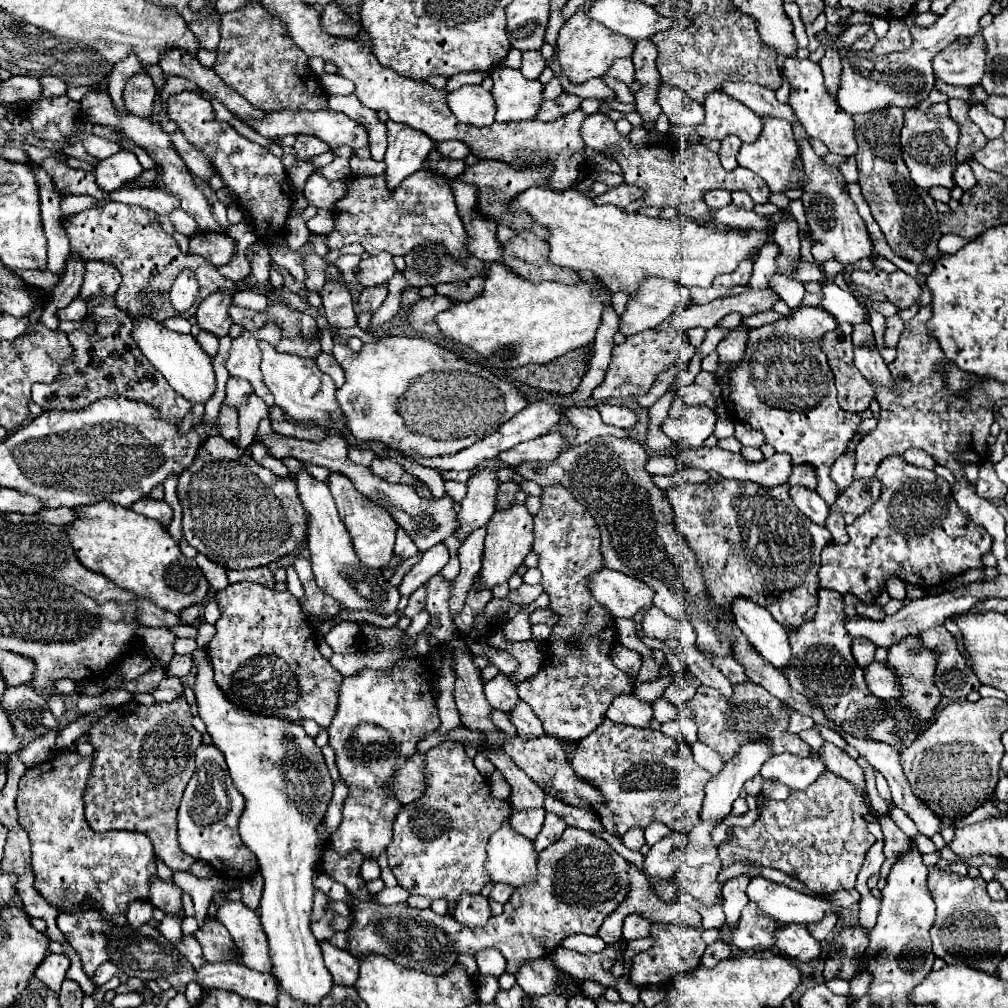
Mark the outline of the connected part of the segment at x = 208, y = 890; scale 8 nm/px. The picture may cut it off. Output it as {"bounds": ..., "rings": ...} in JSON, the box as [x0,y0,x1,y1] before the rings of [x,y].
{"bounds":[172,872,241,926],"rings":[[[174,872],[172,882],[182,888],[184,892],[188,892],[194,900],[195,917],[198,926],[202,926],[204,918],[207,918],[208,906],[212,902],[212,896],[217,890],[231,890],[239,889],[241,884],[236,884],[234,880],[220,880],[218,876],[212,878],[196,878],[190,872]]]}

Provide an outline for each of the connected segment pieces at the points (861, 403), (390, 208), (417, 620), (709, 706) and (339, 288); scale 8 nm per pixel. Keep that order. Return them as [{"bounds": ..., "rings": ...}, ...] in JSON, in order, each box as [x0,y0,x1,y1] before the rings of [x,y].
[{"bounds":[820,324,874,414],"rings":[[[838,324],[836,330],[820,338],[820,348],[826,354],[828,364],[834,372],[840,408],[846,412],[862,414],[864,410],[868,410],[874,398],[874,390],[864,380],[864,376],[856,372],[856,366],[852,360],[852,354],[854,354],[852,330],[854,330],[852,324]]]},{"bounds":[328,168,472,260],"rings":[[[422,168],[422,172],[404,180],[396,192],[386,188],[384,176],[350,176],[348,182],[350,194],[334,208],[334,230],[328,234],[328,246],[332,250],[358,242],[368,254],[388,252],[392,256],[406,256],[422,242],[442,242],[456,260],[472,256],[466,246],[466,228],[444,178],[436,178],[432,172]]]},{"bounds":[406,610,430,638],"rings":[[[420,610],[420,614],[416,614],[416,616],[412,618],[412,624],[406,628],[406,632],[408,632],[410,636],[414,636],[414,638],[416,638],[416,636],[426,628],[428,620],[430,620],[428,610]]]},{"bounds":[690,682,812,762],"rings":[[[744,682],[744,684],[734,686],[734,696],[730,700],[720,696],[714,688],[700,684],[694,698],[692,698],[690,712],[692,712],[692,718],[698,726],[698,740],[708,744],[710,748],[714,748],[724,762],[730,760],[742,744],[752,742],[752,740],[760,740],[760,738],[772,740],[774,754],[792,752],[798,756],[810,756],[812,748],[804,740],[788,734],[786,728],[776,730],[776,726],[780,726],[780,724],[772,722],[772,710],[786,710],[786,706],[784,706],[784,702],[776,700],[774,696],[768,696],[768,692],[764,692],[764,688],[760,688],[758,684]]]},{"bounds":[320,280,358,328],"rings":[[[340,280],[326,282],[324,288],[320,290],[320,296],[324,298],[324,308],[326,308],[326,318],[330,326],[336,328],[350,328],[358,324],[356,312],[354,312],[354,302],[350,296],[350,290],[344,286]]]}]

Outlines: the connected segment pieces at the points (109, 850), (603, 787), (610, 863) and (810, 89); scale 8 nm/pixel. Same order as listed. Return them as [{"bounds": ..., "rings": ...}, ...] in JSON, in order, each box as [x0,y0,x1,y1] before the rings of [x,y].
[{"bounds":[16,752,156,914],"rings":[[[62,752],[62,760],[46,760],[42,764],[30,766],[20,778],[20,790],[16,798],[18,824],[28,832],[32,842],[32,866],[34,866],[34,888],[58,910],[76,912],[82,910],[82,900],[92,896],[94,902],[108,914],[126,912],[132,900],[148,900],[148,880],[156,874],[152,842],[142,832],[110,830],[94,832],[84,816],[84,788],[92,772],[92,756],[82,756],[78,752]]]},{"bounds":[570,720,712,836],"rings":[[[604,720],[594,732],[590,732],[586,738],[578,742],[578,750],[570,754],[572,768],[578,776],[586,778],[588,782],[596,784],[596,788],[606,796],[606,806],[598,808],[600,820],[604,828],[616,836],[622,836],[632,826],[646,828],[650,822],[662,822],[670,830],[678,832],[690,832],[696,824],[700,824],[700,808],[704,800],[704,786],[712,778],[712,774],[704,768],[700,768],[692,760],[690,746],[664,736],[660,730],[652,728],[634,728],[626,724],[616,724],[612,720]]]},{"bounds":[318,828,630,974],"rings":[[[566,828],[556,844],[538,854],[536,884],[516,890],[504,904],[504,912],[500,916],[490,916],[484,928],[462,926],[452,914],[440,916],[432,908],[420,910],[408,902],[392,906],[376,902],[374,896],[368,894],[366,880],[360,876],[362,862],[364,856],[358,852],[338,856],[330,846],[318,860],[318,872],[340,882],[352,896],[348,904],[352,924],[348,928],[346,950],[356,958],[380,954],[404,968],[428,974],[448,974],[458,964],[460,952],[474,956],[484,948],[500,950],[506,958],[506,972],[516,974],[526,962],[554,952],[568,934],[598,934],[602,922],[630,892],[628,862],[616,854],[606,840],[580,828]]]},{"bounds":[782,58,856,156],"rings":[[[786,58],[784,60],[784,70],[782,74],[790,82],[790,96],[788,104],[792,106],[794,114],[798,116],[800,124],[804,126],[806,134],[810,138],[822,140],[830,152],[834,154],[844,154],[844,156],[854,156],[856,154],[856,140],[854,140],[854,120],[848,116],[826,92],[824,86],[824,76],[820,72],[820,66],[812,60],[798,60],[798,58]]]}]

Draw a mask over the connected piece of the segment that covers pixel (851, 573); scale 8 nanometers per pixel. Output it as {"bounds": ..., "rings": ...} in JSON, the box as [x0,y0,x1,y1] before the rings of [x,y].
{"bounds":[820,456,992,604],"rings":[[[888,456],[880,462],[876,470],[876,478],[882,482],[880,500],[860,518],[856,518],[846,530],[850,542],[846,546],[830,542],[822,552],[822,568],[820,568],[820,586],[828,590],[836,590],[840,594],[854,594],[864,604],[874,602],[880,592],[880,584],[886,576],[898,576],[910,584],[932,588],[944,584],[952,576],[958,576],[970,568],[982,568],[982,556],[992,548],[992,536],[984,532],[978,524],[970,522],[966,514],[956,506],[950,484],[946,480],[936,480],[934,472],[908,464],[902,456]]]}

